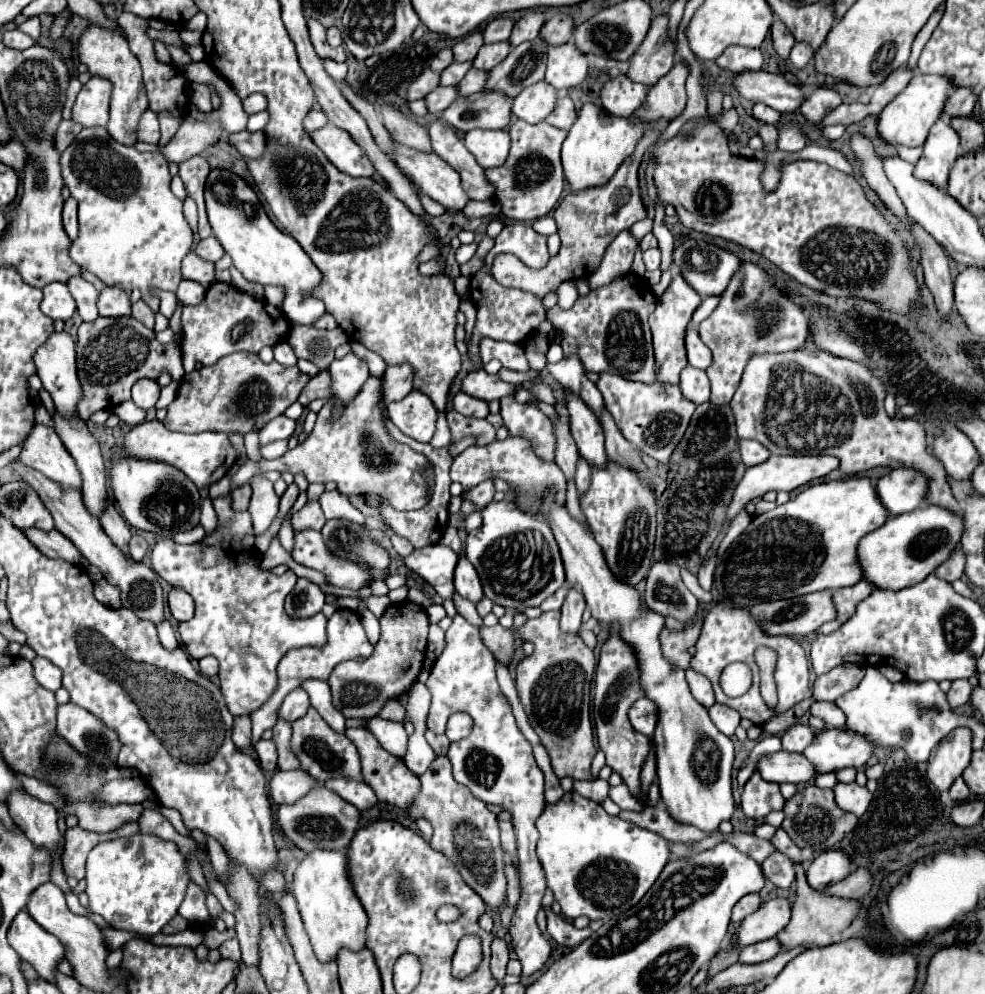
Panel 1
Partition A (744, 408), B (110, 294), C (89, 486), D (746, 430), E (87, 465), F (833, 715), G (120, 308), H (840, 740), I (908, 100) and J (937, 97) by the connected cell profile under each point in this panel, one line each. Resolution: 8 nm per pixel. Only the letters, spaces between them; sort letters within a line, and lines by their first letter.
A D
B G
C E
F
H
I J

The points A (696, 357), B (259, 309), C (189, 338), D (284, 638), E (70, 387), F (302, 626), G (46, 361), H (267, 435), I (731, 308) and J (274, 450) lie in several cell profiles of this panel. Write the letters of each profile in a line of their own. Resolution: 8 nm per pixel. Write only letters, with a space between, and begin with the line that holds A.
A
B C
D F
E G
H
I
J

